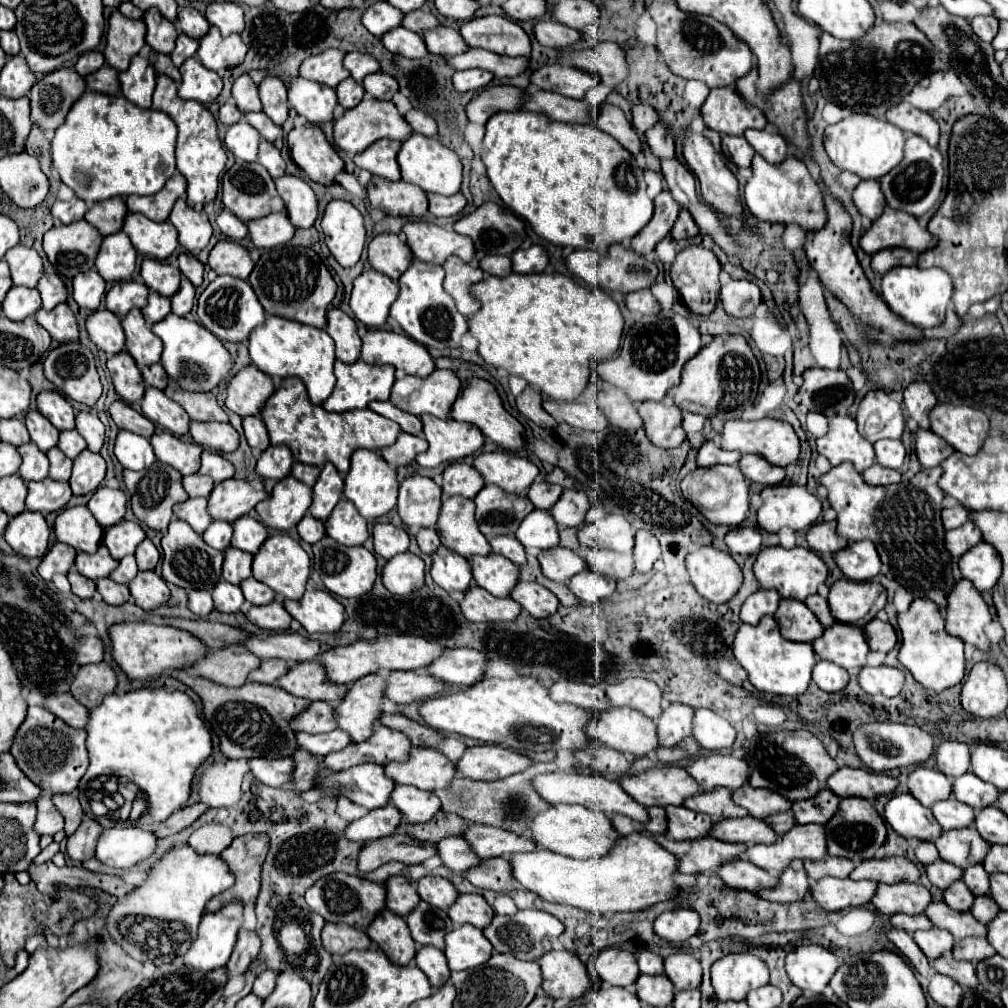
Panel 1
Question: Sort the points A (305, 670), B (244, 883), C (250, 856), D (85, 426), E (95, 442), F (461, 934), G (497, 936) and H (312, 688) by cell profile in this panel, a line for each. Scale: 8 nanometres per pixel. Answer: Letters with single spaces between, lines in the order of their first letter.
A H
B C
D E
F
G

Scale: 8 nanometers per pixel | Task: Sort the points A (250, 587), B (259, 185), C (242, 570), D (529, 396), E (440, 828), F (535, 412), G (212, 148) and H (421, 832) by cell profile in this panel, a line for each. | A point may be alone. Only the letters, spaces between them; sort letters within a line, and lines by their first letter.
A
B
C
D F
E H
G

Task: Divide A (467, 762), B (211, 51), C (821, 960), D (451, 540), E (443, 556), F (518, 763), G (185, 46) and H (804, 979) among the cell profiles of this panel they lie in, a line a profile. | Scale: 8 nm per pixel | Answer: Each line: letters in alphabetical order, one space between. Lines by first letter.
A F
B
C H
D
E
G

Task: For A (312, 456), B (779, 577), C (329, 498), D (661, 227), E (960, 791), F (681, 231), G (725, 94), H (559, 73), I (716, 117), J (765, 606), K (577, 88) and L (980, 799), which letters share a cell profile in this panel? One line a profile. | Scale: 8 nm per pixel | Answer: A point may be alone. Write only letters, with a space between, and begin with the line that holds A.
A
B
C
D
E L
F
G I
H K
J

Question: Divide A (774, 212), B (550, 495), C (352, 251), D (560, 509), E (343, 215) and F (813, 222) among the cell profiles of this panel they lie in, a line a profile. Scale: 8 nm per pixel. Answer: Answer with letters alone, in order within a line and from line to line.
A F
B
C E
D

